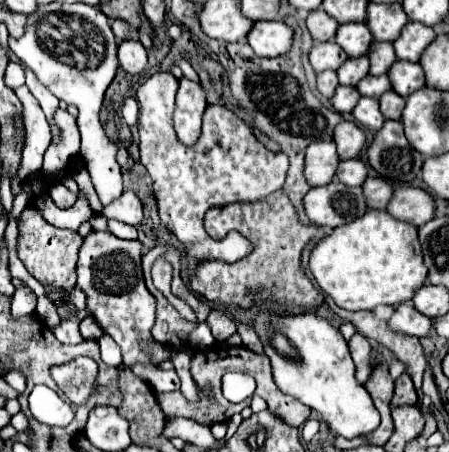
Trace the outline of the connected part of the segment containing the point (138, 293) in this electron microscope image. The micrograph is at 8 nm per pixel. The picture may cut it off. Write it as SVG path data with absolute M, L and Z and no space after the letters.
M92 231L82 247L78 259L78 285L88 295L88 309L92 317L102 325L122 349L124 365L132 367L136 363L156 365L150 355L144 355L140 343L152 339L152 327L156 321L156 299L144 285L142 275L142 243L124 241L108 231Z

